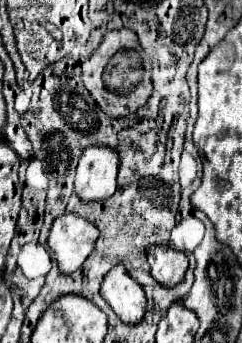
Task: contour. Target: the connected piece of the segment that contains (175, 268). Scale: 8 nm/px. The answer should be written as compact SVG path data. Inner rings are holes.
M151 245L149 265L151 265L151 275L163 287L175 287L183 279L189 261L183 251L177 251L171 245Z

